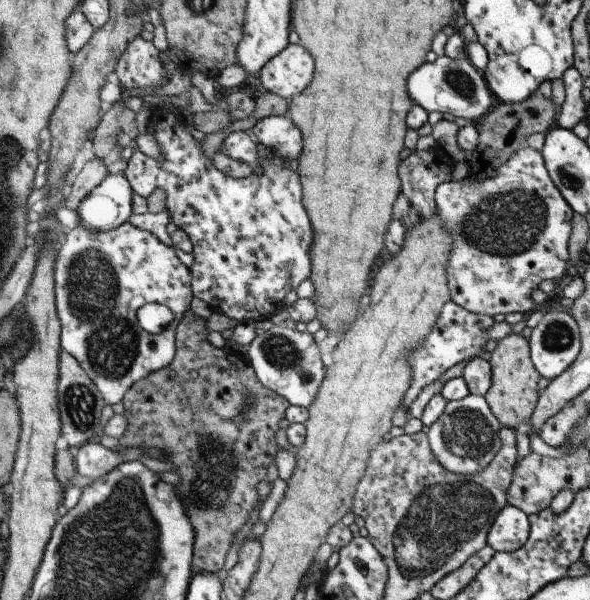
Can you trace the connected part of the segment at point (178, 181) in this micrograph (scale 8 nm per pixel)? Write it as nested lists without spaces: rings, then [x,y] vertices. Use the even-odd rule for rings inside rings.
[[[153,95],[147,96],[147,99],[152,99],[154,108],[149,117],[148,131],[151,132],[152,138],[156,141],[159,148],[159,157],[153,159],[143,155],[138,149],[134,147],[134,152],[129,159],[128,166],[123,171],[126,182],[129,184],[131,191],[147,199],[155,190],[160,190],[160,194],[164,194],[165,214],[171,222],[178,229],[182,230],[192,244],[192,265],[190,265],[190,290],[191,295],[202,300],[210,308],[212,313],[216,315],[226,316],[228,319],[240,323],[260,322],[261,320],[268,320],[274,312],[279,312],[285,308],[283,305],[284,299],[300,285],[300,282],[306,280],[310,276],[309,263],[309,248],[313,245],[312,231],[308,225],[308,217],[300,205],[300,183],[298,183],[298,175],[286,167],[280,158],[274,158],[272,155],[261,153],[257,170],[244,178],[232,178],[223,175],[218,169],[214,168],[212,161],[208,158],[201,149],[201,143],[191,136],[192,125],[186,122],[179,110],[174,110],[173,107],[165,103],[164,96]]]

